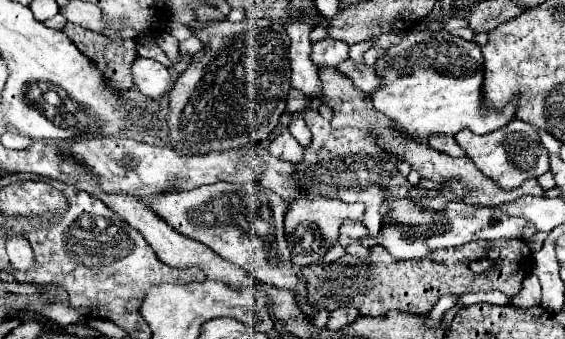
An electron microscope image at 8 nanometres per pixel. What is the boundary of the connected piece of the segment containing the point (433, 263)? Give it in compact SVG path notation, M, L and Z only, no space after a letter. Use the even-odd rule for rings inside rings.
M475 240L465 246L435 250L431 256L421 260L397 260L379 246L369 248L365 258L345 254L333 264L317 262L305 266L301 276L307 286L307 302L315 312L319 310L337 310L341 306L355 306L363 316L381 316L389 310L427 314L437 304L443 294L467 294L467 292L489 292L501 290L507 296L515 296L521 288L521 276L517 274L517 248L523 240ZM491 248L499 248L497 272L473 274L469 264L483 260Z

